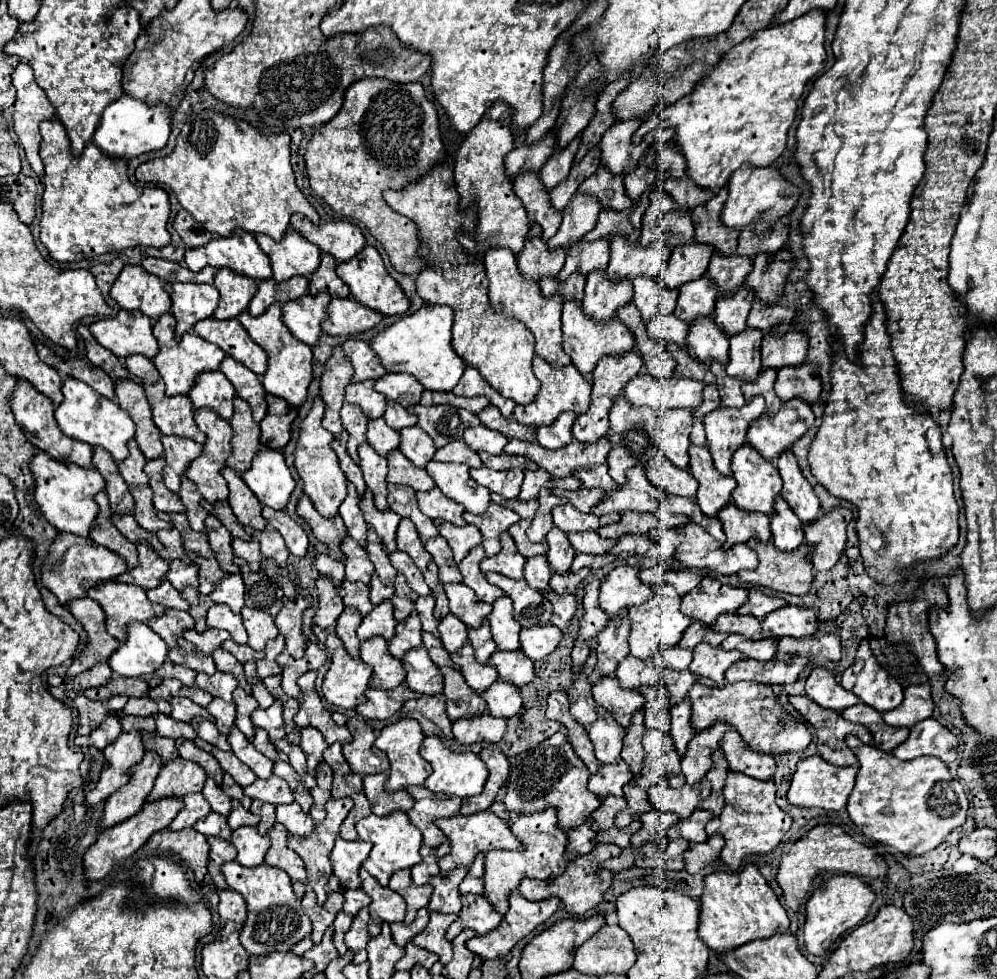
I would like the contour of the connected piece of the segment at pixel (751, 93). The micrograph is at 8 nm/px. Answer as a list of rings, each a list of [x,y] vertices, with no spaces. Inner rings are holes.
[[[812,10],[800,18],[794,18],[786,24],[776,24],[760,30],[730,54],[730,62],[726,66],[718,66],[718,70],[708,72],[702,82],[684,98],[674,104],[668,104],[664,110],[654,110],[642,126],[634,132],[632,142],[638,144],[648,132],[658,126],[674,128],[674,138],[670,140],[674,148],[686,160],[686,176],[700,188],[720,190],[728,184],[732,172],[740,166],[770,166],[776,158],[786,150],[786,134],[794,122],[800,100],[806,92],[806,84],[824,68],[824,12]]]

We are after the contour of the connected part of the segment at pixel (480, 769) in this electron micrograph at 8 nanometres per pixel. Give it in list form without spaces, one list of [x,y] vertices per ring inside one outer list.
[[[436,736],[424,738],[420,754],[432,766],[432,774],[424,782],[424,786],[428,790],[442,792],[442,794],[448,794],[448,796],[458,796],[458,798],[476,796],[476,794],[482,792],[482,788],[486,784],[486,778],[488,778],[488,770],[486,770],[486,764],[478,758],[478,754],[472,754],[472,752],[460,752],[460,754],[458,752],[450,752],[442,744],[442,740],[436,738]]]

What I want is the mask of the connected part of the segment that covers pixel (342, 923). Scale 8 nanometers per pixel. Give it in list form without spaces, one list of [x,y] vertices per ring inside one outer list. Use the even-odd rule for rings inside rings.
[[[340,912],[340,914],[336,916],[336,920],[334,920],[334,936],[332,936],[338,954],[346,954],[346,952],[348,952],[348,948],[344,946],[344,934],[348,932],[350,926],[352,926],[352,916]]]

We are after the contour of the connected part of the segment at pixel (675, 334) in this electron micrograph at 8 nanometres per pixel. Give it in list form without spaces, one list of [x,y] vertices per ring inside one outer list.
[[[656,314],[652,324],[648,324],[648,334],[658,342],[676,342],[678,348],[686,350],[688,326],[684,322],[678,322],[676,316]]]

